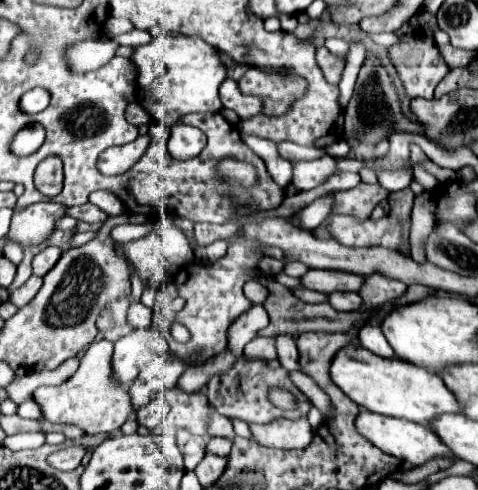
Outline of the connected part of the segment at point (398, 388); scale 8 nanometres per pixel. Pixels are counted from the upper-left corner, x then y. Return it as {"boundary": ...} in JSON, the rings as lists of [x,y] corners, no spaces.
{"boundary":[[[348,345],[336,353],[330,367],[330,379],[354,403],[380,415],[406,419],[420,425],[432,425],[432,421],[444,413],[462,413],[456,395],[448,391],[448,387],[436,373],[424,367],[416,367],[408,361],[400,361],[396,357],[378,357],[368,349],[358,349],[354,345]]]}

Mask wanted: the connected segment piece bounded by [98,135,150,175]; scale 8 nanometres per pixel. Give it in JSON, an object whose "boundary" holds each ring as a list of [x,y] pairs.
{"boundary":[[[140,135],[136,141],[120,145],[120,147],[110,147],[106,149],[100,159],[98,159],[98,169],[104,175],[122,175],[126,173],[148,149],[148,135]]]}

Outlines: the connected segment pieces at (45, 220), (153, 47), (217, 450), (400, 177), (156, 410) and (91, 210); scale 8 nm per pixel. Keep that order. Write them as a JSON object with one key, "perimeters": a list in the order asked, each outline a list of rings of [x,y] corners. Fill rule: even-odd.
{"perimeters":[[[[48,201],[48,203],[34,203],[20,211],[14,211],[8,239],[20,245],[42,243],[54,231],[54,221],[64,215],[64,209],[66,209],[64,205]]],[[[160,35],[152,39],[148,45],[136,47],[132,61],[138,69],[138,101],[148,109],[148,113],[166,123],[172,131],[168,141],[168,151],[176,161],[196,157],[206,137],[200,135],[198,129],[186,127],[182,117],[188,113],[206,113],[206,111],[220,111],[222,103],[218,97],[218,87],[226,79],[226,67],[222,65],[216,49],[204,43],[200,37],[186,37],[186,35]]],[[[214,437],[214,439],[208,441],[208,451],[212,451],[214,455],[224,455],[224,457],[228,457],[228,455],[230,455],[230,447],[232,447],[232,441],[230,441],[230,439]]],[[[384,171],[384,173],[378,173],[378,183],[388,193],[394,193],[394,191],[400,191],[400,189],[408,187],[410,181],[412,181],[412,173],[402,173],[402,171]]],[[[158,395],[156,399],[152,399],[148,405],[144,405],[142,409],[138,409],[138,423],[148,427],[148,429],[156,429],[164,417],[164,413],[168,411],[168,403],[164,399],[164,395]]],[[[84,203],[84,205],[78,205],[78,207],[68,207],[66,215],[74,217],[78,221],[84,221],[84,223],[104,223],[108,219],[108,215],[92,203]]]]}

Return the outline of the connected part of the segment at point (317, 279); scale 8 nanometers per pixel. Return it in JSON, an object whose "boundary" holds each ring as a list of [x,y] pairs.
{"boundary":[[[310,269],[304,277],[300,277],[306,289],[332,293],[332,291],[354,291],[358,293],[364,285],[362,275],[352,275],[344,271],[328,271],[328,269]]]}

